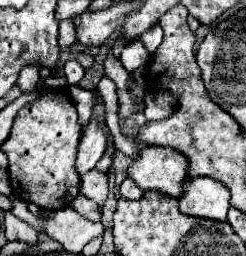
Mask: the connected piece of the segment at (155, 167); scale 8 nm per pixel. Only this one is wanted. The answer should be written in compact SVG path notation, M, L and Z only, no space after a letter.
M145 146L131 160L127 176L141 190L159 190L167 196L179 196L183 178L187 178L187 160L173 148Z

